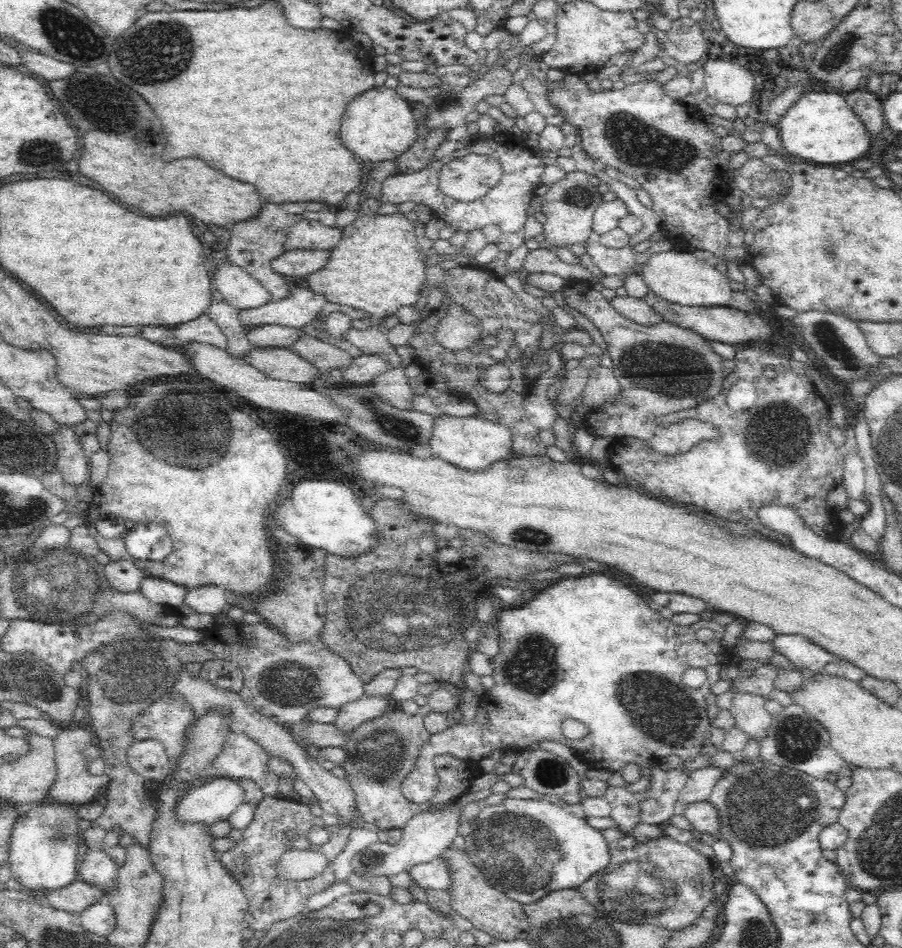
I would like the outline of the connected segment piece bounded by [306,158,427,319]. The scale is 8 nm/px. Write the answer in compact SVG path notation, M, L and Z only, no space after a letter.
M397 158L382 162L372 162L368 172L367 182L364 189L360 192L361 206L358 209L359 215L346 228L342 228L342 239L338 245L329 249L330 259L320 270L312 272L306 276L308 286L314 292L326 297L328 302L337 302L353 306L356 309L368 311L373 318L387 317L403 304L415 304L418 300L418 291L422 284L426 284L426 251L418 244L418 237L415 236L414 223L405 217L404 213L378 214L378 208L382 203L383 182L389 176L396 175Z

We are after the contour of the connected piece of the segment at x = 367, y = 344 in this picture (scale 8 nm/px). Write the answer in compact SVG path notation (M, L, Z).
M351 327L339 340L349 342L352 346L360 349L364 354L383 354L394 366L403 365L400 355L390 345L385 330L368 328L367 330L356 330Z

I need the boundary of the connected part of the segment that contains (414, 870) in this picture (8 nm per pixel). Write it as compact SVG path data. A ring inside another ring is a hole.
M441 854L430 860L430 862L410 867L407 871L416 880L417 886L421 888L443 890L447 893L450 890L450 867Z

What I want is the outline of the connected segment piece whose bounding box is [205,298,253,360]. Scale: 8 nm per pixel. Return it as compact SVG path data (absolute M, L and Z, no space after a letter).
M212 298L210 306L205 312L218 326L228 339L228 354L243 360L242 356L250 351L252 344L248 341L246 327L240 322L239 308L224 301Z

